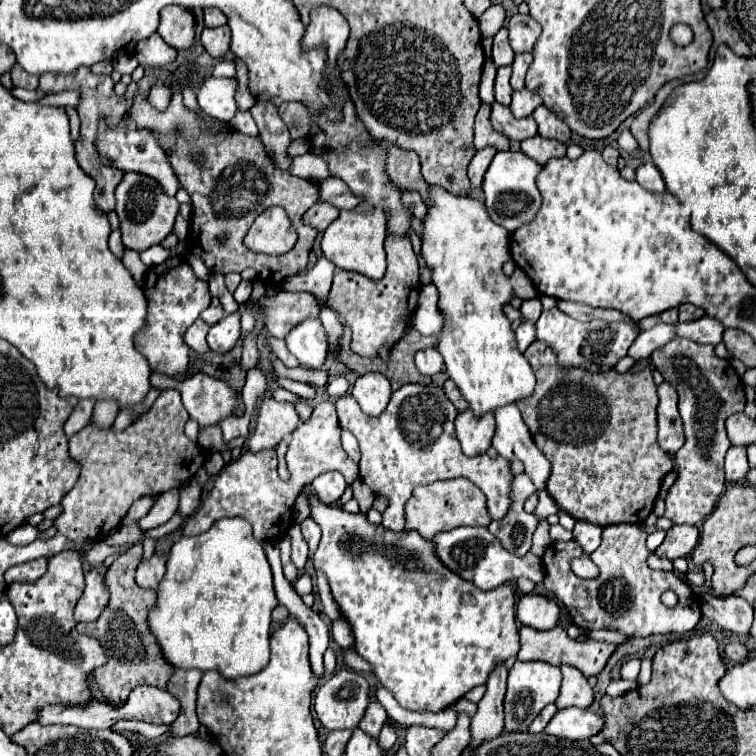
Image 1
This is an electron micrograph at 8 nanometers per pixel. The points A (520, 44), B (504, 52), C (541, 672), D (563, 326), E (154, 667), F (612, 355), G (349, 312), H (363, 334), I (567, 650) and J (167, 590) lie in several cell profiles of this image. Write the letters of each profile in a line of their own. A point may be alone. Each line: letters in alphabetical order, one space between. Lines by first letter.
A
B
C
D F
E
G H
I
J

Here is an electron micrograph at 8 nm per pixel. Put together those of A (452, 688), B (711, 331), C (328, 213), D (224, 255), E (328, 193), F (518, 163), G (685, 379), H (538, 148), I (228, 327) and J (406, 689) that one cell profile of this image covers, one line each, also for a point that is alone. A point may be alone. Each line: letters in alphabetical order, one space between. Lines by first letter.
A J
B
C
D
E
F
G
H
I

